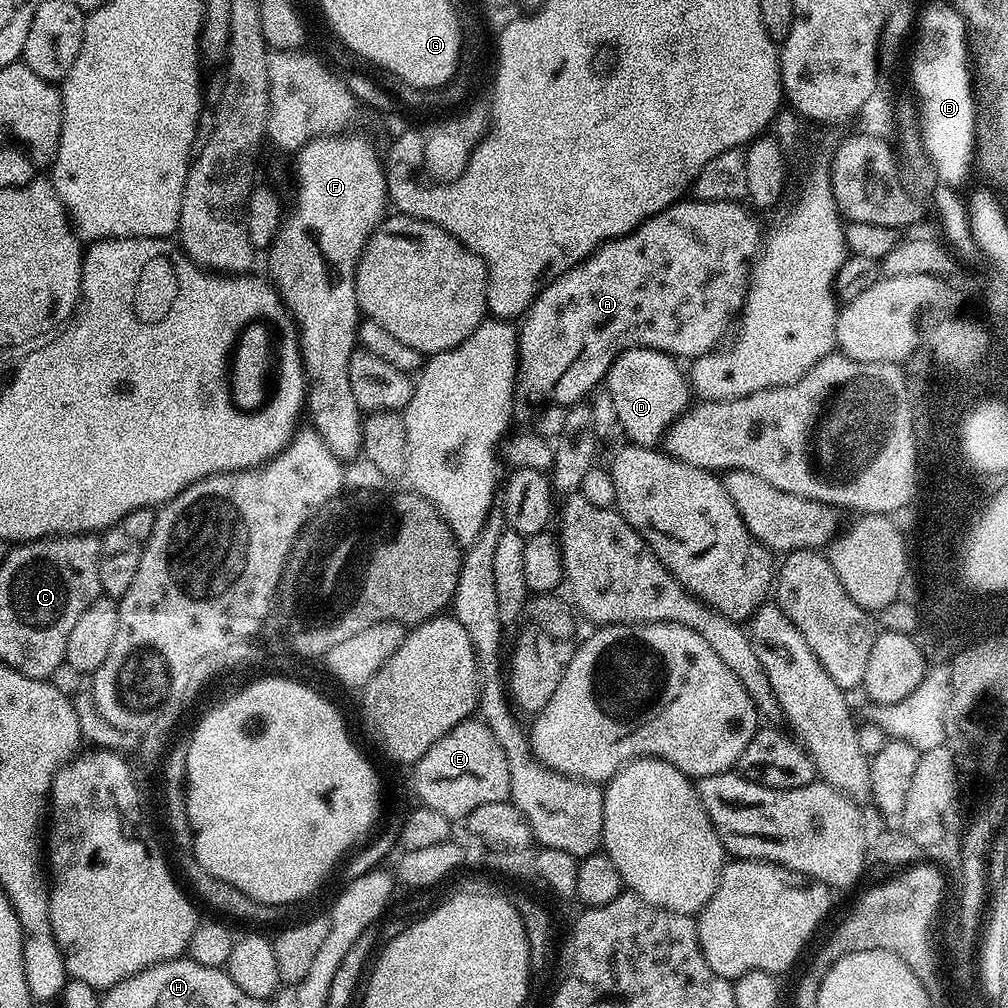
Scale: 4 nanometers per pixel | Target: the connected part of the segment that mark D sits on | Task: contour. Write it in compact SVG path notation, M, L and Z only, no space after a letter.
M628 348L610 366L606 389L616 411L616 420L631 443L659 445L668 427L688 411L690 384L676 364L679 363L666 352L653 348Z

